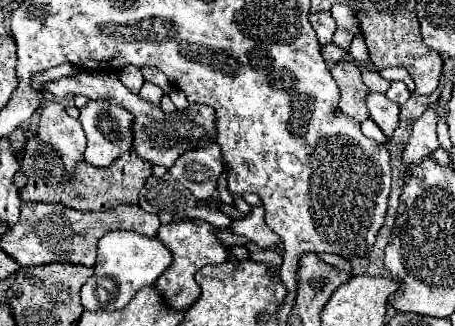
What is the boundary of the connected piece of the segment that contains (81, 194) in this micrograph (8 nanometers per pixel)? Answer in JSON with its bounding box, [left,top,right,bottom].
[18,130,152,210]

